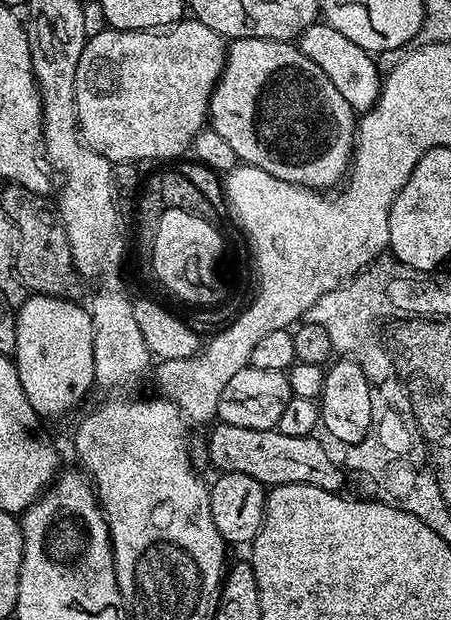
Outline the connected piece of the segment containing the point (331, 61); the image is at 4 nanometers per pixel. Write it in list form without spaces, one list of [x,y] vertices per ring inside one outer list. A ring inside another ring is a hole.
[[[317,21],[307,27],[298,36],[298,46],[302,53],[306,53],[306,57],[310,57],[310,61],[314,61],[314,65],[318,65],[318,69],[322,69],[322,73],[326,73],[326,77],[330,77],[330,81],[334,81],[338,93],[350,101],[353,111],[368,111],[380,99],[382,72],[376,68],[372,60],[375,58],[366,49],[354,45],[350,37],[342,37],[342,33],[338,33],[338,29],[326,21]]]

